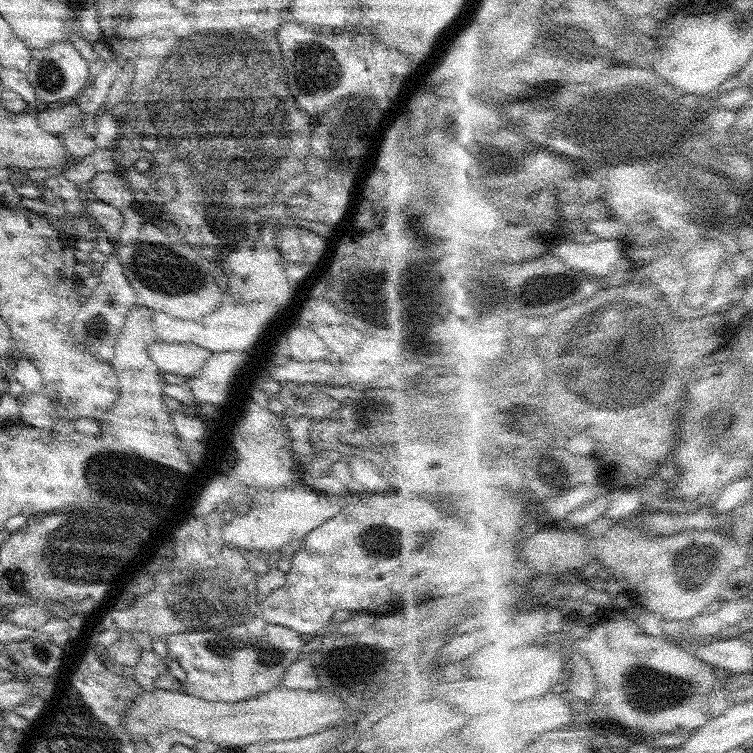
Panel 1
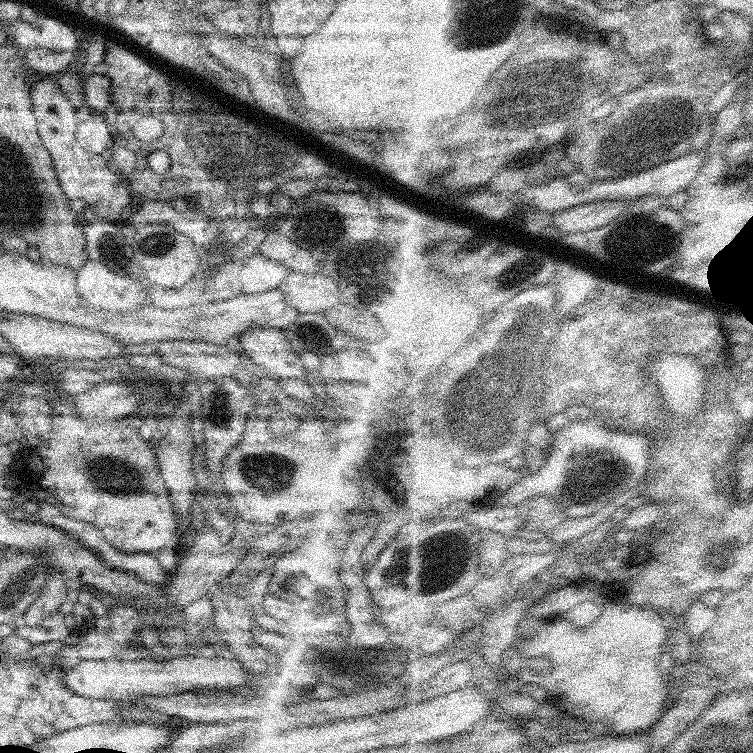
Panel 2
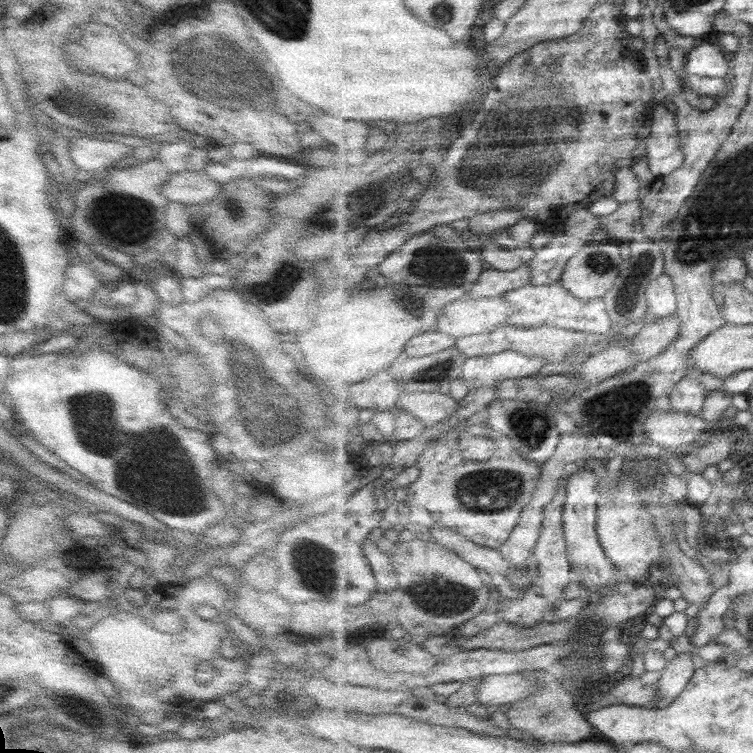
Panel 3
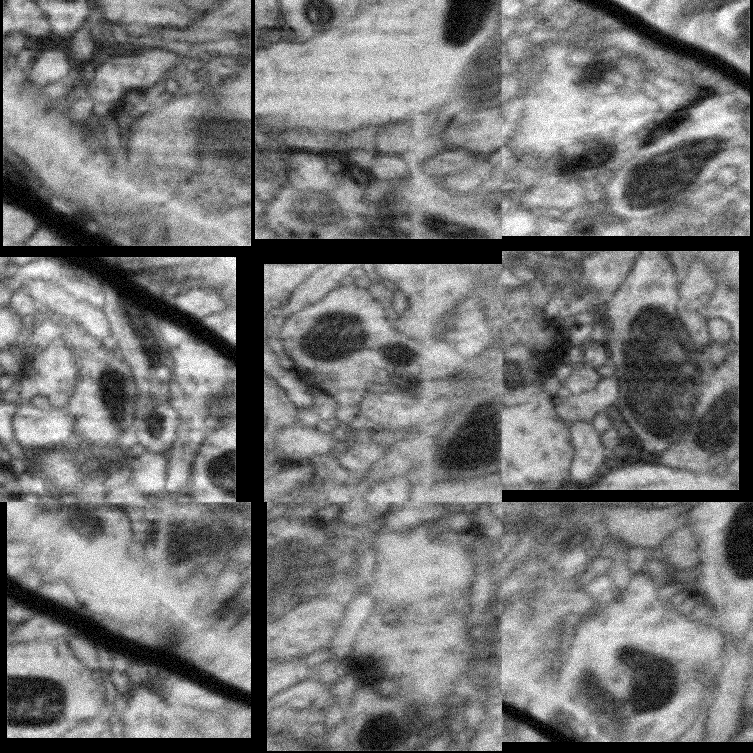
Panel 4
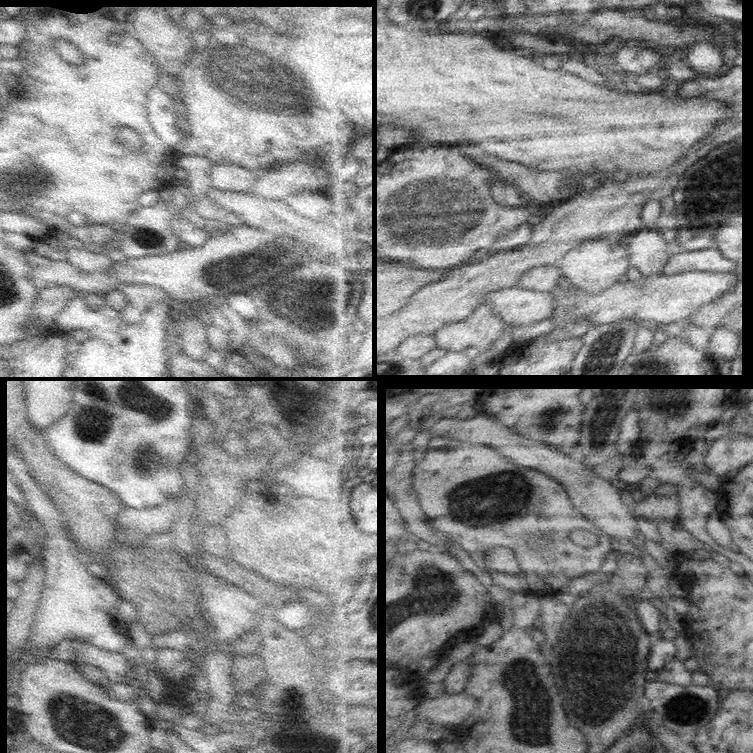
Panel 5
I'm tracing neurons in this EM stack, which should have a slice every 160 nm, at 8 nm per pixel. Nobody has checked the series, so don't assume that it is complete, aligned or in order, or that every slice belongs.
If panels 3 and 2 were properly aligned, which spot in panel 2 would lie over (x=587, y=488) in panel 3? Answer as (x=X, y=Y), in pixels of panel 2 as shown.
(x=170, y=472)

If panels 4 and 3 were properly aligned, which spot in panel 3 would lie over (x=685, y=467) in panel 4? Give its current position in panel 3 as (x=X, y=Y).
(x=553, y=742)

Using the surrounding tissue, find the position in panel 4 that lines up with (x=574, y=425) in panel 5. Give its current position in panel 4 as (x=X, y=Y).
(x=175, y=396)

